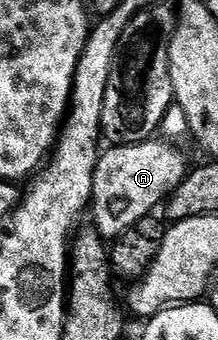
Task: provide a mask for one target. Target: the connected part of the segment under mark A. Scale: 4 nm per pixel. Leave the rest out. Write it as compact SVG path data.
M149 141L133 145L116 145L105 150L96 165L92 186L90 219L105 241L115 241L138 221L149 218L156 206L163 204L189 174L179 146L167 141Z

